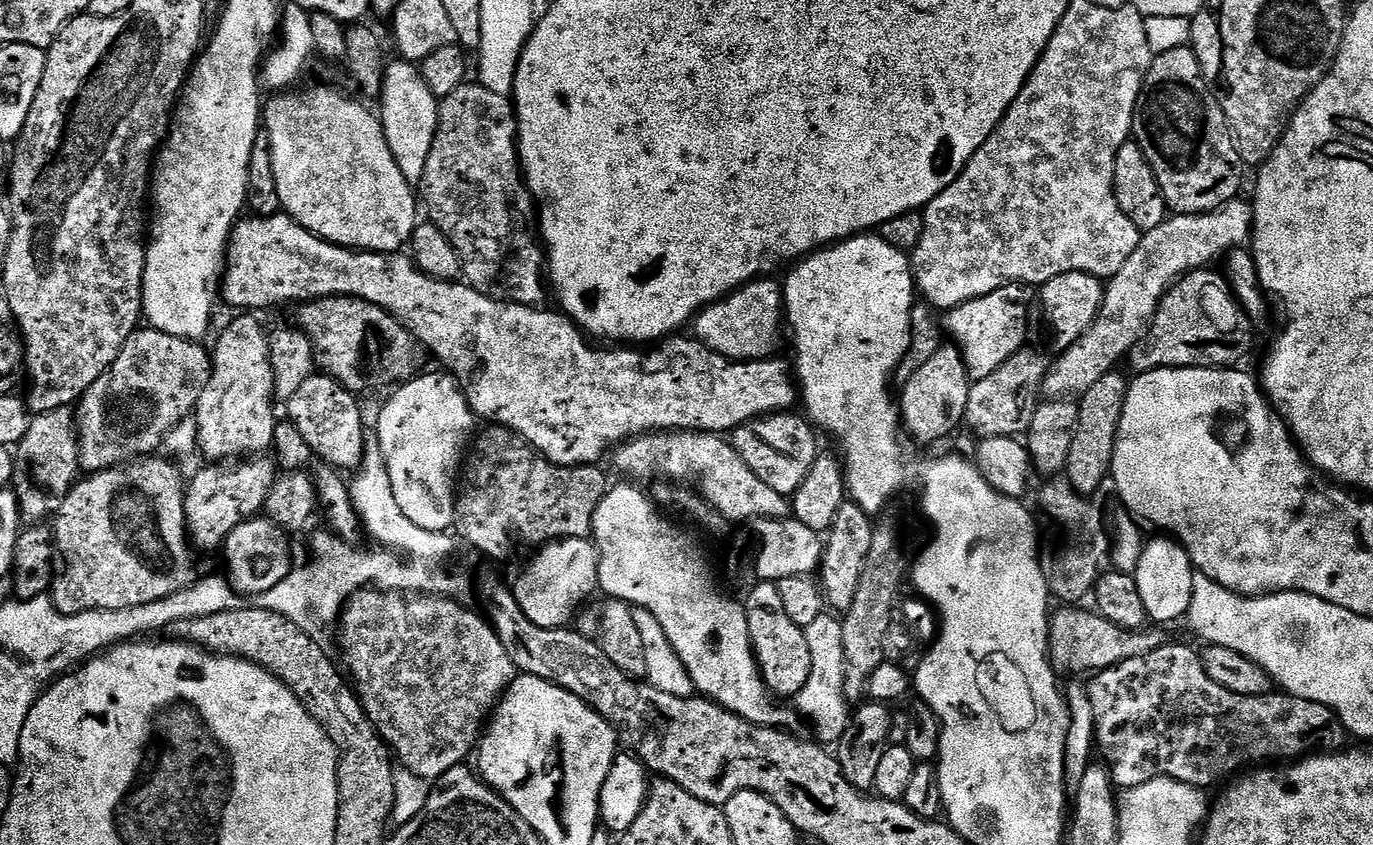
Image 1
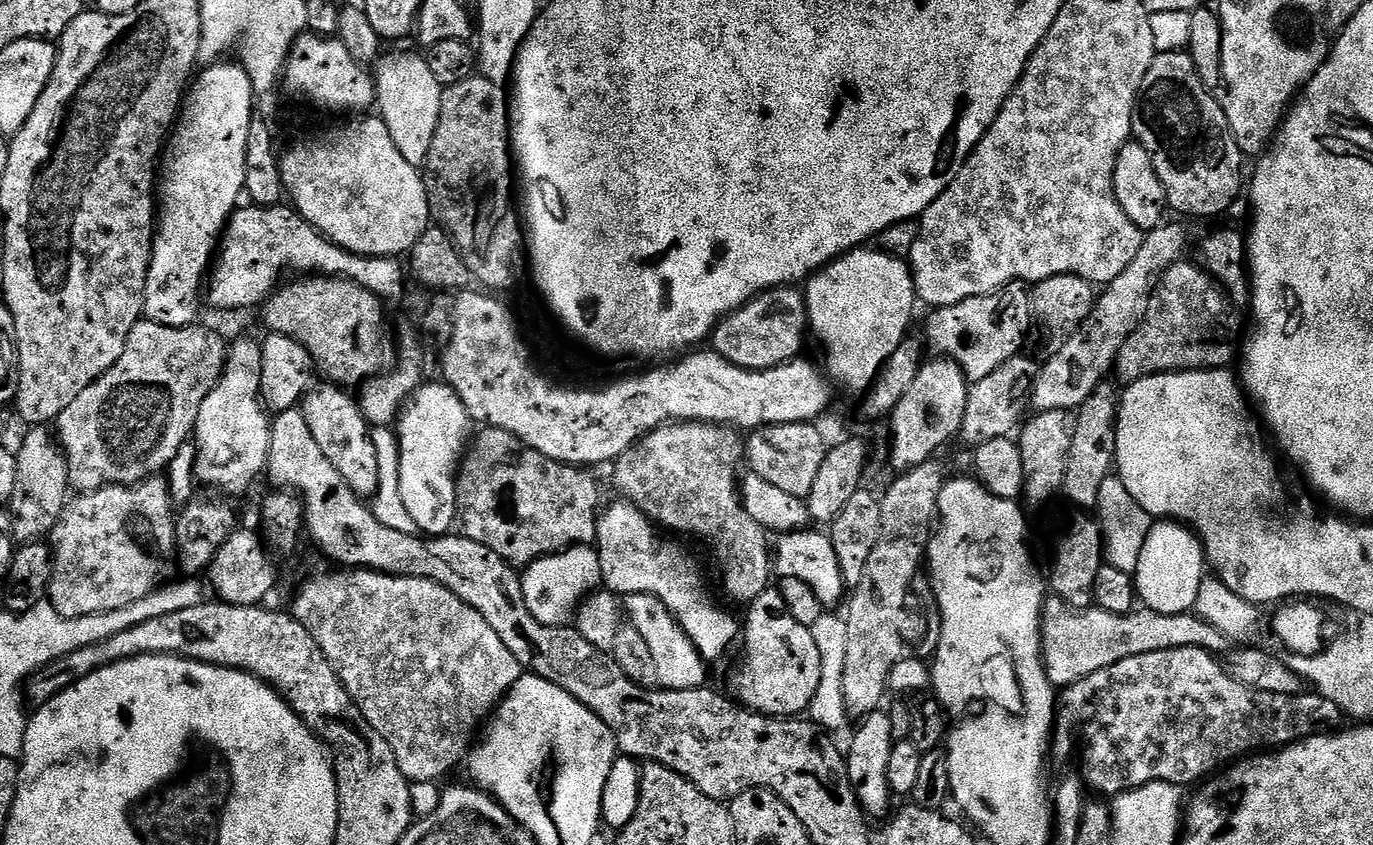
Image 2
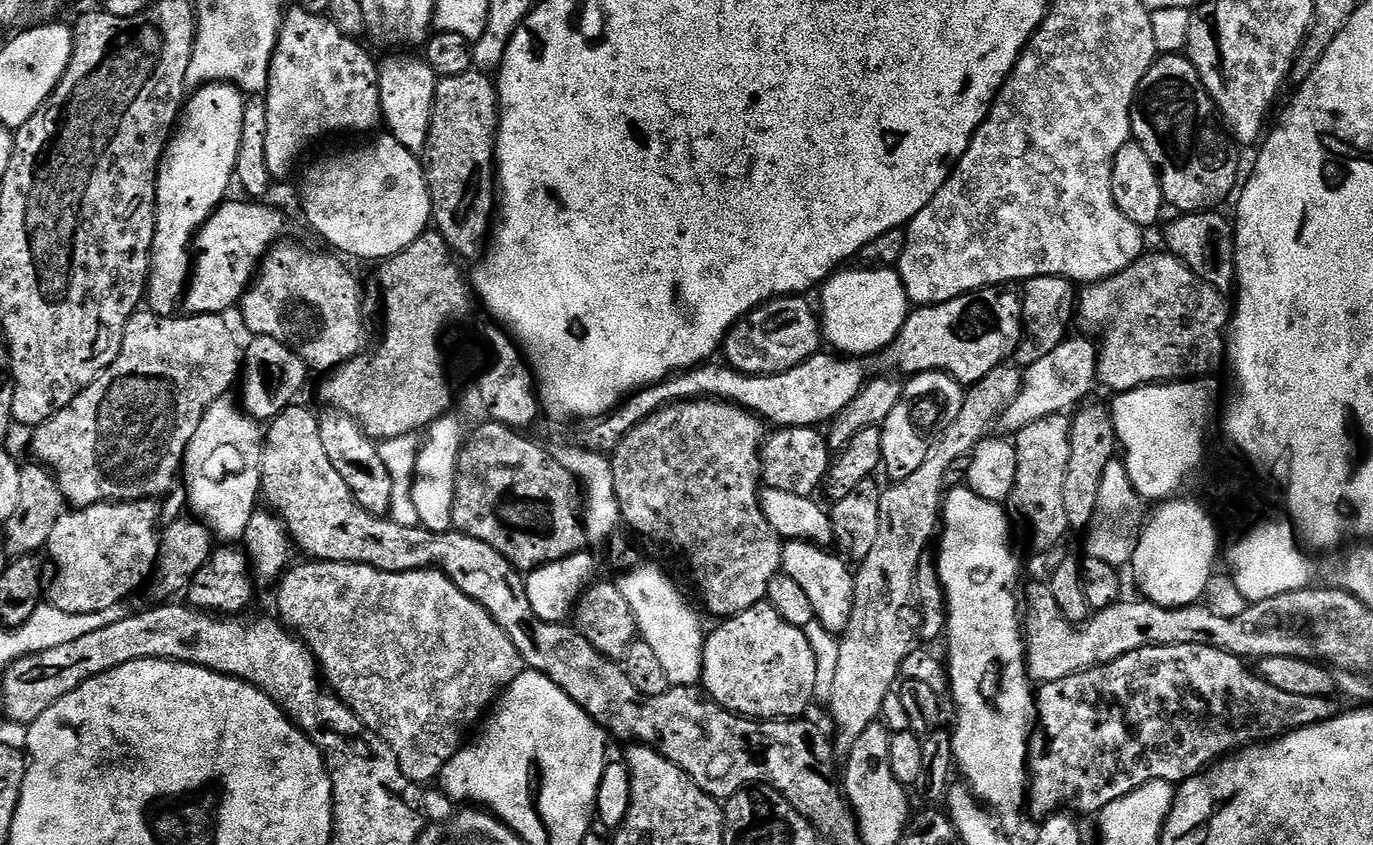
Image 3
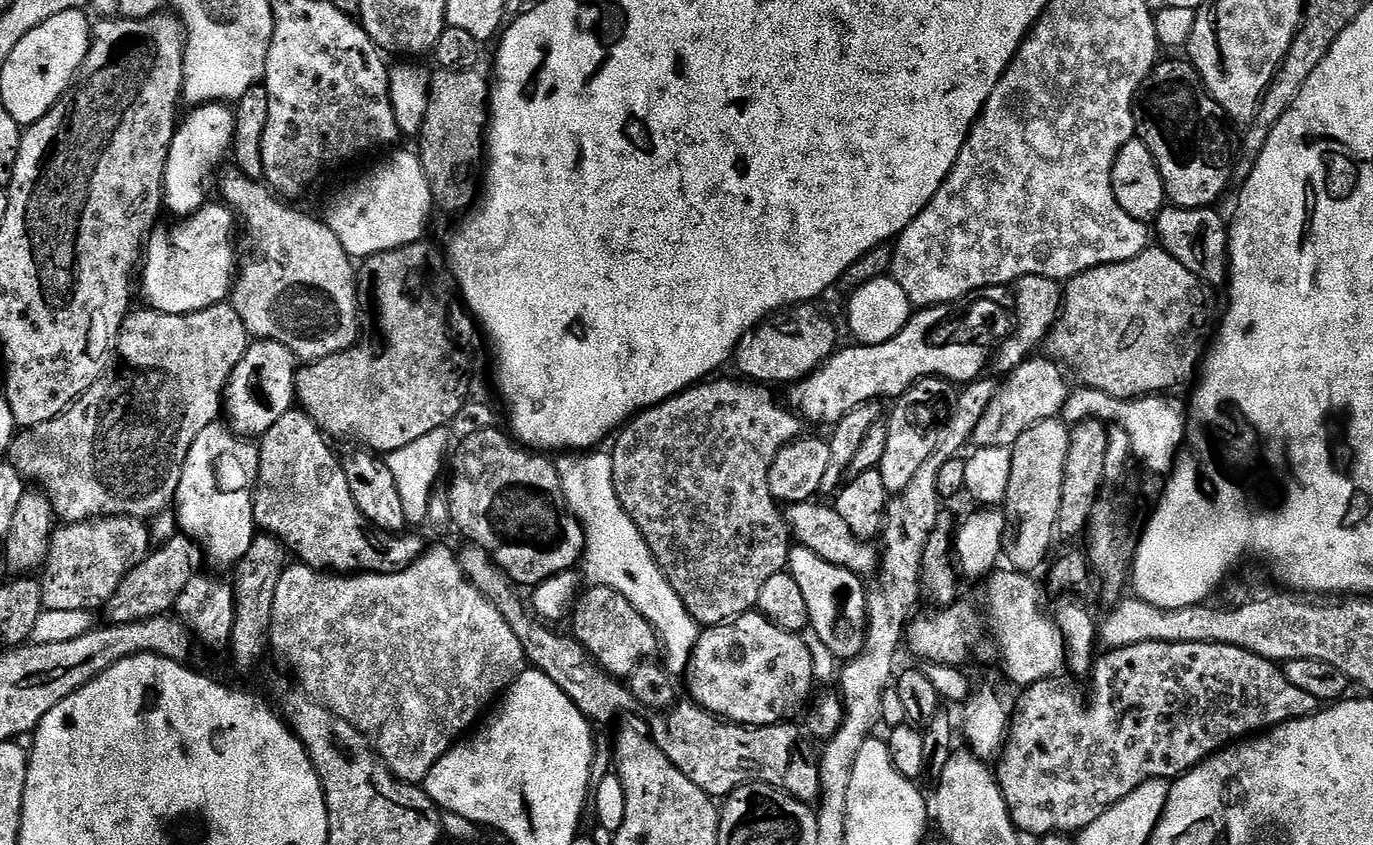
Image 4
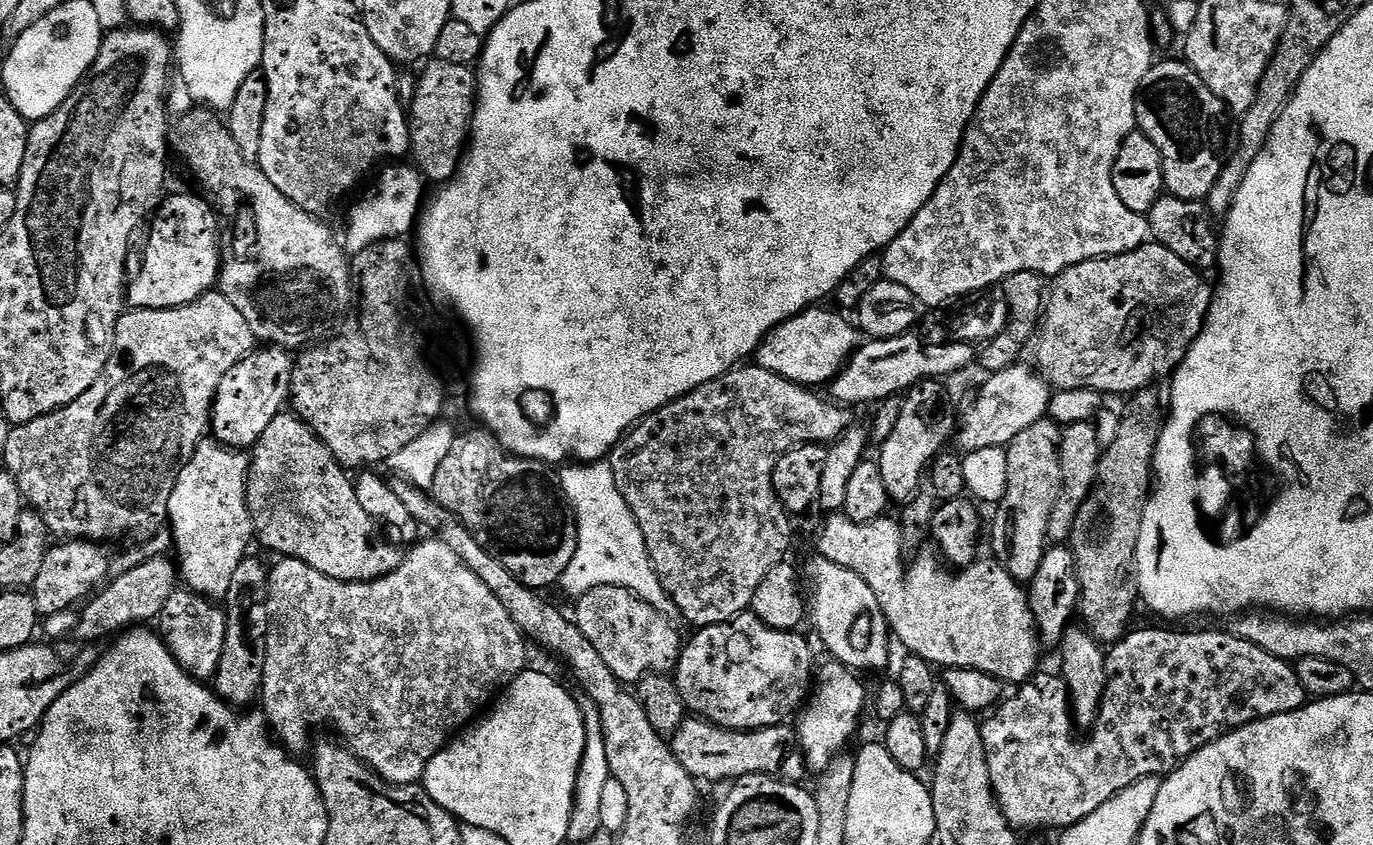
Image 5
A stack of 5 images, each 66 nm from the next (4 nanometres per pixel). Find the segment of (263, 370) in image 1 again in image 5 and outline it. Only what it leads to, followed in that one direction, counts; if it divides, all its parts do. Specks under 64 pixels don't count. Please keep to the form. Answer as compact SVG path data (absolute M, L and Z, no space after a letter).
M205 438L197 444L192 461L178 474L174 494L170 494L167 523L172 529L179 579L191 591L217 602L223 601L230 590L238 562L249 555L248 543L254 540L248 513L249 463L247 451L226 448L215 439Z

